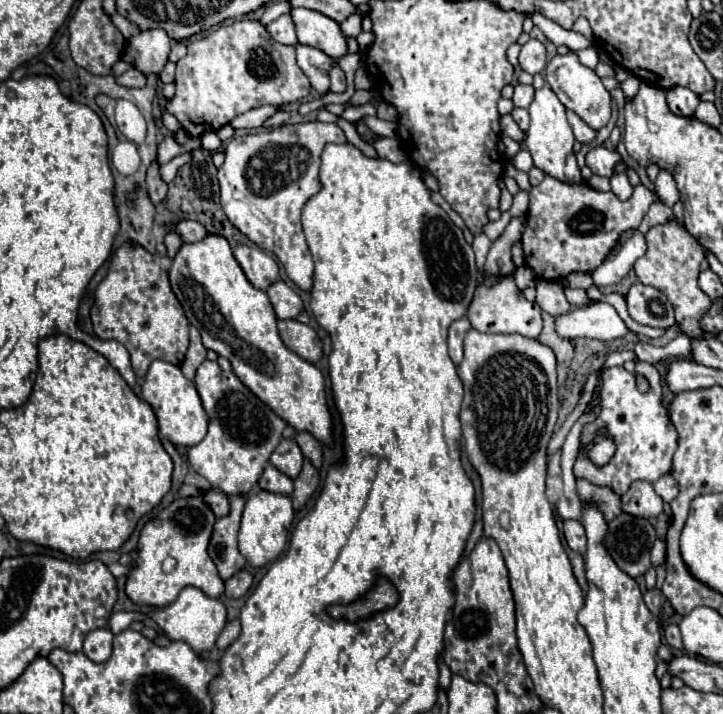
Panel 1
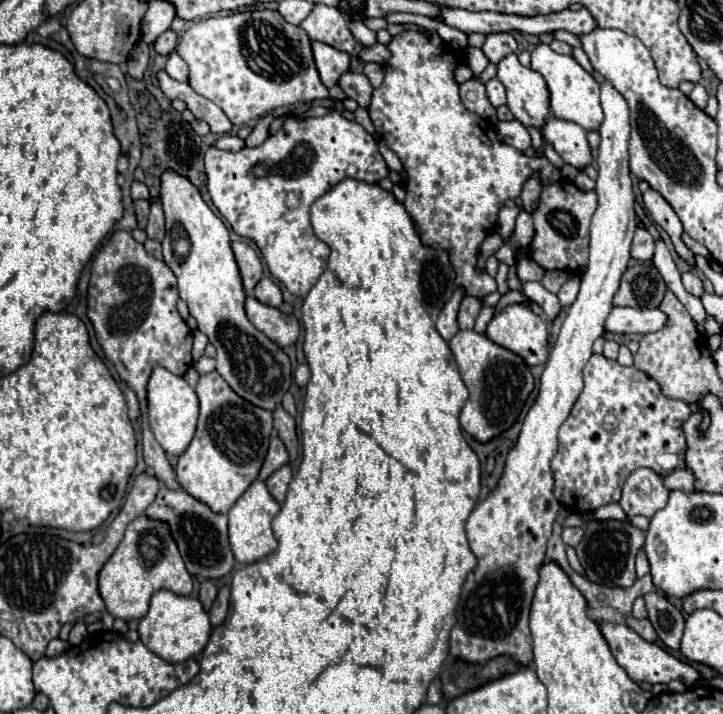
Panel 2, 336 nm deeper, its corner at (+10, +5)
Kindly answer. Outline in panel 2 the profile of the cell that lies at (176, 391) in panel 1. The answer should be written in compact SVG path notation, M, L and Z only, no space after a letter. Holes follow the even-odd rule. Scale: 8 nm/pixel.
M156 366L152 370L152 376L148 380L148 424L154 432L154 437L158 440L158 444L174 456L180 456L196 430L196 420L198 420L198 398L194 388L188 386L188 382L182 376L176 376L172 372L168 372L162 366Z

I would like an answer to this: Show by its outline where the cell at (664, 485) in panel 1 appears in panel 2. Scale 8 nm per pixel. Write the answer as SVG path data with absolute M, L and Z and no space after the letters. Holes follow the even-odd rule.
M686 468L672 470L670 474L666 474L662 478L662 482L664 482L664 486L668 490L684 490L684 492L692 492L694 490L694 476Z

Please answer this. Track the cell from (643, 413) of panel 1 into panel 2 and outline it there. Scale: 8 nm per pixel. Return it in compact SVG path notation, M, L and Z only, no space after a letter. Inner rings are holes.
M592 354L588 364L584 366L584 388L574 404L568 420L560 426L558 432L558 452L552 458L554 470L554 496L562 506L570 512L594 512L596 508L618 502L622 494L622 484L636 468L652 468L658 476L668 474L666 468L658 466L658 454L674 454L680 460L686 452L686 438L682 432L682 424L692 414L690 406L682 400L674 400L662 394L660 384L648 376L646 372L638 370L636 366L624 368L616 360L608 360L604 356Z

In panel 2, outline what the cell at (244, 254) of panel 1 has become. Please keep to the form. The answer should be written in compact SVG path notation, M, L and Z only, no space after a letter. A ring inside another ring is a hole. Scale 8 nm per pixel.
M232 242L232 250L242 274L242 284L248 296L252 296L254 286L258 284L258 280L262 278L262 262L256 254L256 250L252 246L248 246L246 242Z

